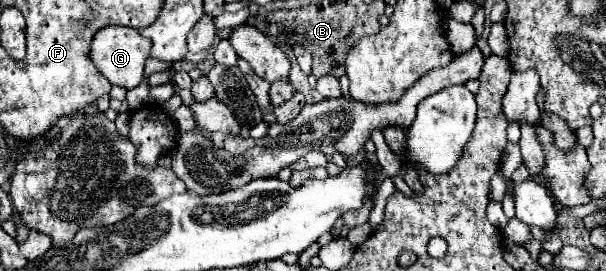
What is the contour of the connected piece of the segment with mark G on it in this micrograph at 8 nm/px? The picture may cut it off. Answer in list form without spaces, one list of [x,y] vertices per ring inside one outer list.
[[[118,25],[100,29],[96,37],[92,37],[92,45],[90,45],[92,63],[96,65],[100,75],[104,75],[112,85],[118,85],[124,89],[132,89],[142,81],[148,51],[150,51],[150,43],[146,41],[146,37],[142,37],[136,29],[118,27]]]

